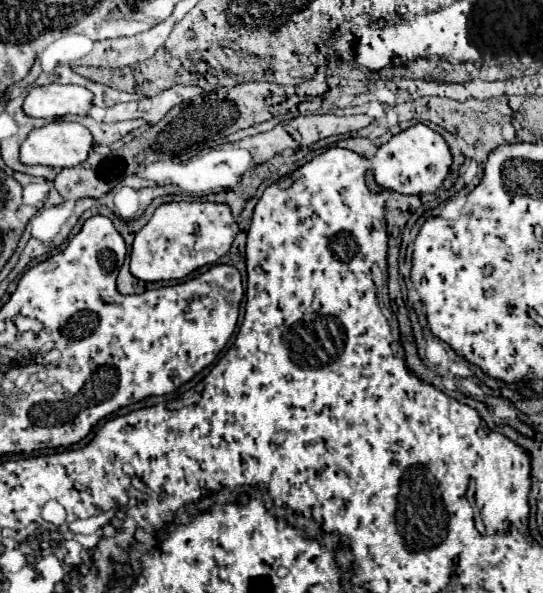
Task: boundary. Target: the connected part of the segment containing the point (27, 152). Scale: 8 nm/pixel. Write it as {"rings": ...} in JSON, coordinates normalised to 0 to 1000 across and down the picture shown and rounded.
{"rings":[[[96,204],[74,218],[63,218],[48,231],[48,238],[37,248],[37,272],[48,278],[88,278],[103,285],[140,282],[162,268],[169,248],[173,248],[169,224],[155,211],[129,204]]]}

